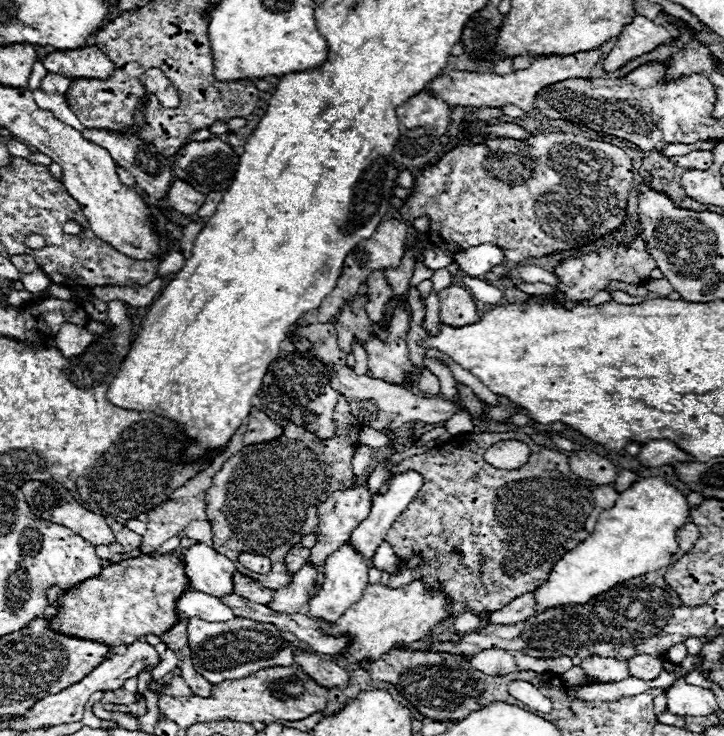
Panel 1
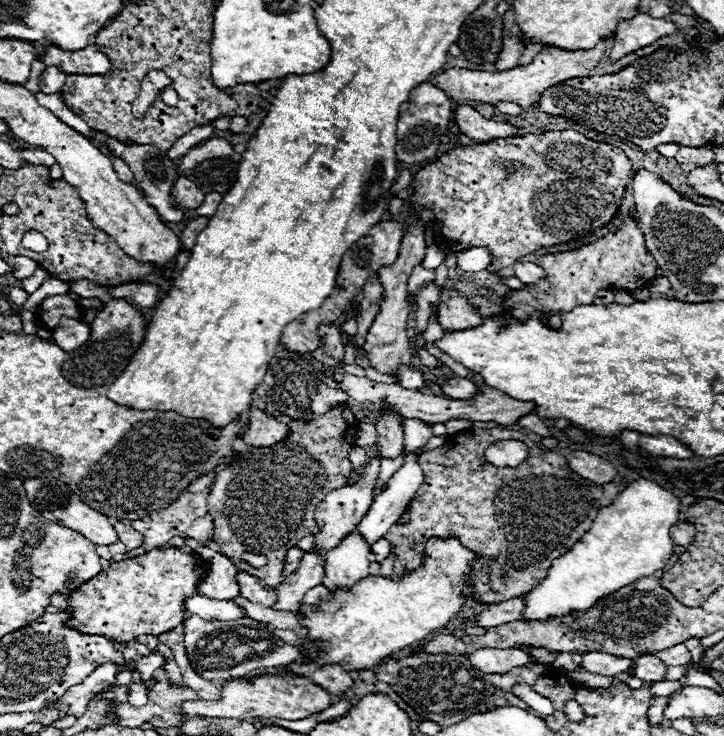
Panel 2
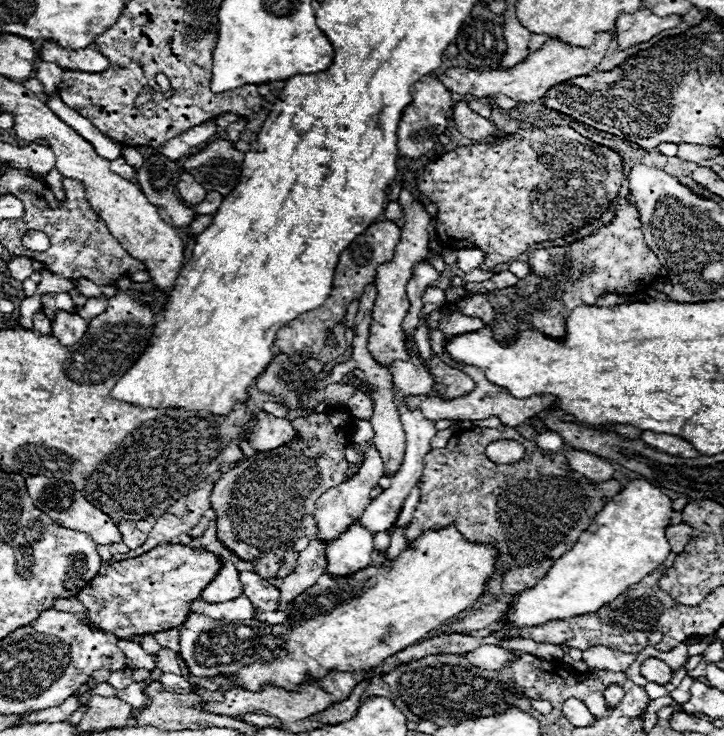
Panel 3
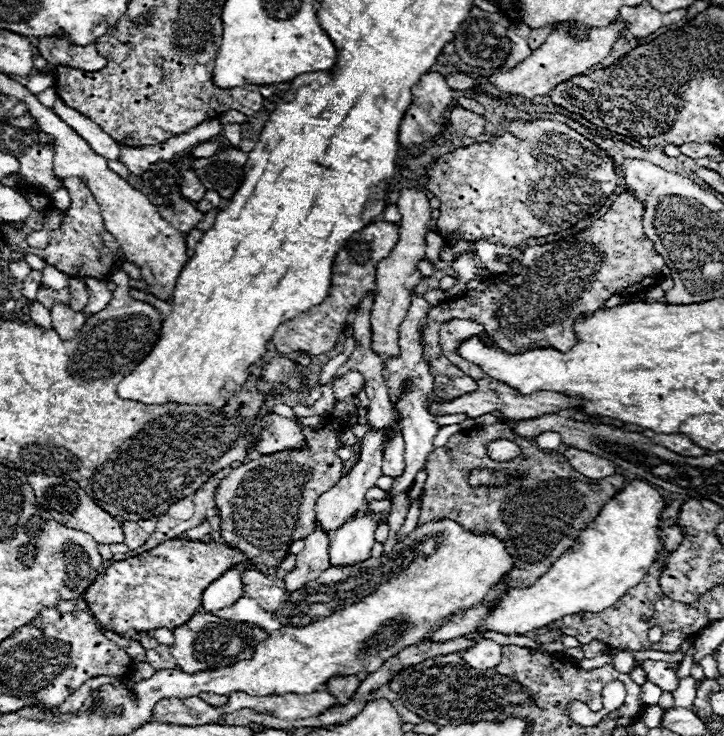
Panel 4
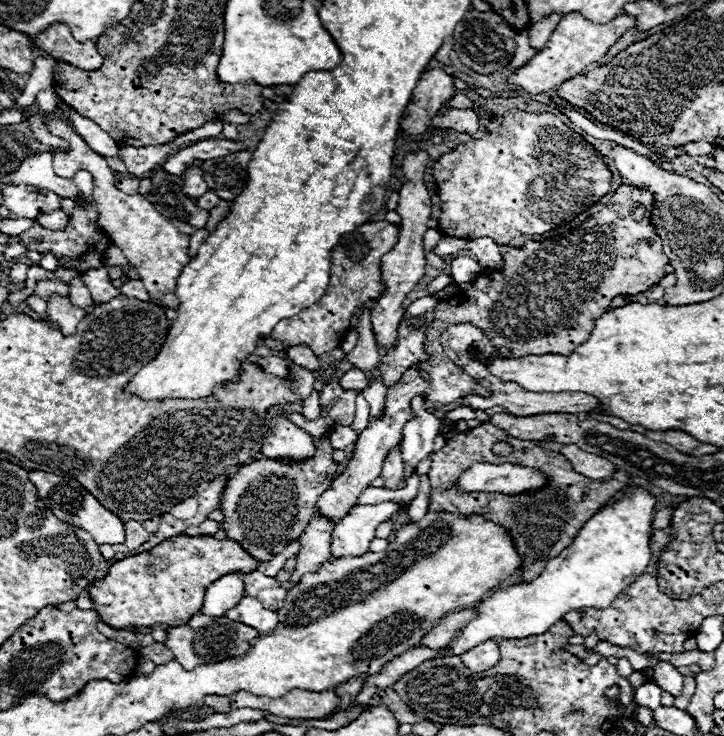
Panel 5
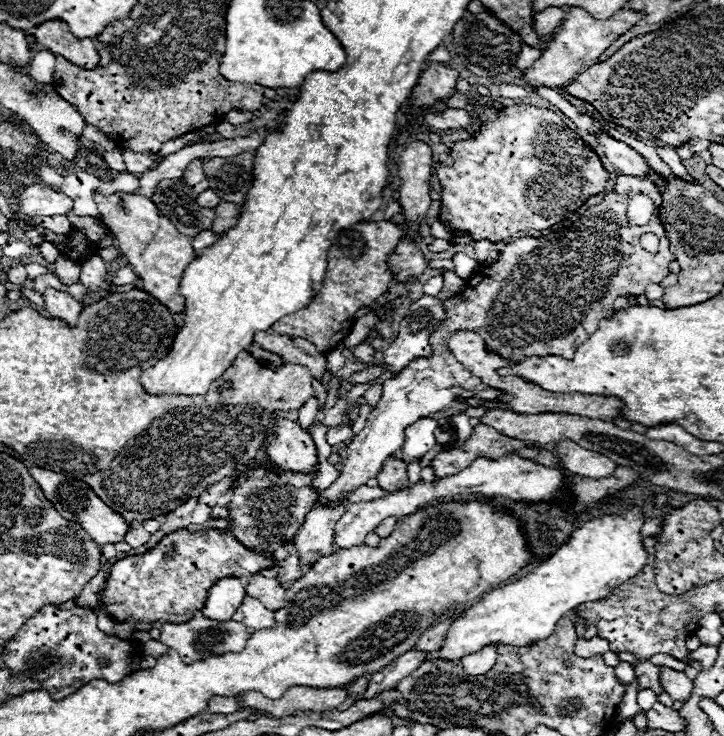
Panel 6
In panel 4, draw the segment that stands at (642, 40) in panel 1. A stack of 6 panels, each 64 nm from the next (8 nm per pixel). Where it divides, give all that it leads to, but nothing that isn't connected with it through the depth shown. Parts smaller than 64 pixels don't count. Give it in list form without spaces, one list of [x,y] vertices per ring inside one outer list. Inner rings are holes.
[[[648,2],[640,4],[640,6],[624,6],[620,8],[620,16],[622,20],[628,22],[628,28],[624,30],[626,38],[644,38],[652,32],[656,32],[660,26],[664,24],[672,24],[676,20],[682,20],[686,14],[686,10],[676,10],[676,12],[656,12]]]

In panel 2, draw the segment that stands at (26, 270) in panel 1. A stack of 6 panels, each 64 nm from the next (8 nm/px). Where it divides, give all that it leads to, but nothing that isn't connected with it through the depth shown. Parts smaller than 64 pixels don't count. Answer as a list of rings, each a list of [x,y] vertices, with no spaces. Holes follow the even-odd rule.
[[[10,256],[10,258],[8,258],[8,266],[12,266],[12,274],[14,274],[14,278],[18,278],[18,280],[24,280],[24,278],[32,276],[34,270],[38,268],[38,264],[32,262],[32,260],[26,258],[26,256]]]

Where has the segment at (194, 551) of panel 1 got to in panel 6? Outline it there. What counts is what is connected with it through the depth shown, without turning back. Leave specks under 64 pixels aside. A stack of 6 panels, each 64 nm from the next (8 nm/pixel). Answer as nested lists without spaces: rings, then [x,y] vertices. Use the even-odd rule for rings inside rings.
[[[240,578],[218,580],[208,592],[208,602],[202,612],[206,618],[216,618],[220,622],[226,622],[232,618],[234,610],[240,608],[244,596],[246,596],[246,588]]]

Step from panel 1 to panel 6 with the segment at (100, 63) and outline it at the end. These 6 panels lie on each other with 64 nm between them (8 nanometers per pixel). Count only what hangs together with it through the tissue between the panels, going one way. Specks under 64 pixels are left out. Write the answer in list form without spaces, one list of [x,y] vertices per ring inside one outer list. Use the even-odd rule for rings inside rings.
[[[48,20],[34,30],[36,42],[44,44],[50,52],[62,54],[72,64],[92,70],[96,68],[100,56],[92,44],[92,40],[76,38],[64,20]]]

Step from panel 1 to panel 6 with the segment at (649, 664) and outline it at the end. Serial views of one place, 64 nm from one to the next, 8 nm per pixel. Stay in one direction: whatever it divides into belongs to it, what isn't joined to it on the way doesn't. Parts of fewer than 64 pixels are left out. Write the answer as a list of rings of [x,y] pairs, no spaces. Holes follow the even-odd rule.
[[[664,666],[662,674],[660,674],[660,682],[662,682],[664,692],[668,692],[672,696],[672,700],[688,702],[688,698],[692,696],[694,682],[684,672],[676,672],[676,670]]]

